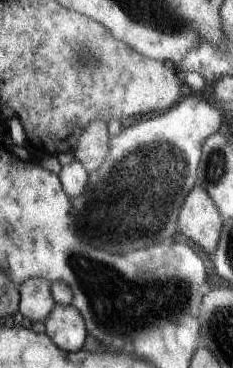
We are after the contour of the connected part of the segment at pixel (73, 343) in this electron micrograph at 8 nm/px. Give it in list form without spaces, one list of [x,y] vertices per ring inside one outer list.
[[[58,304],[48,318],[46,328],[48,335],[69,352],[83,350],[90,334],[84,314],[74,304]]]

